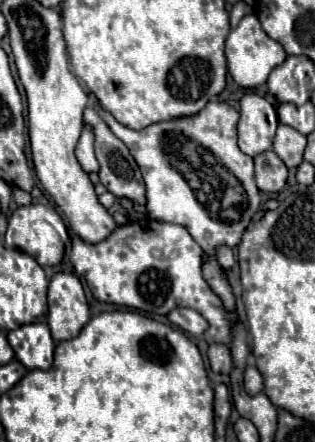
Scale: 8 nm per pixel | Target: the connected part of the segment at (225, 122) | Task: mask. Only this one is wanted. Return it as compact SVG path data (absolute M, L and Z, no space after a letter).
M210 101L206 107L190 117L178 117L170 121L160 121L154 125L148 125L140 131L130 129L122 123L118 123L108 111L100 109L102 119L108 123L112 133L122 139L128 149L132 151L140 171L142 179L146 183L146 209L150 219L164 221L164 223L176 223L188 229L188 233L196 239L196 243L204 249L204 277L208 283L212 283L212 289L220 295L226 309L236 307L236 299L232 293L232 287L228 285L222 267L218 265L214 257L214 249L218 245L238 245L244 229L254 219L254 215L260 209L260 191L254 183L254 165L252 157L244 155L236 143L236 123L238 123L238 111L222 101Z

